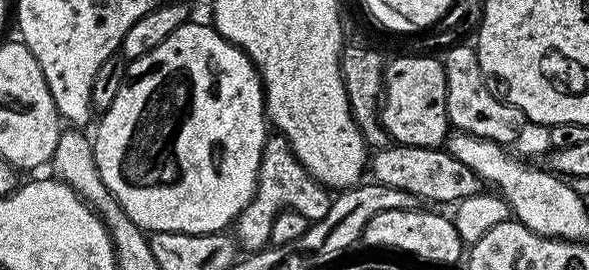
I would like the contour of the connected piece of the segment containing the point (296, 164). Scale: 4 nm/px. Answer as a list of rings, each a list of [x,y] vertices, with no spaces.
[[[272,132],[264,139],[260,171],[256,181],[256,195],[242,208],[234,223],[234,241],[241,251],[255,252],[265,249],[270,243],[270,228],[281,210],[297,210],[308,218],[309,223],[322,220],[330,212],[333,195],[294,156],[294,148],[279,132]]]

